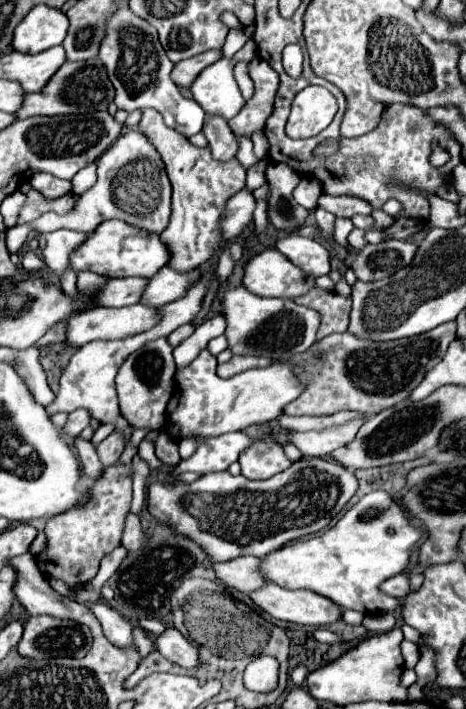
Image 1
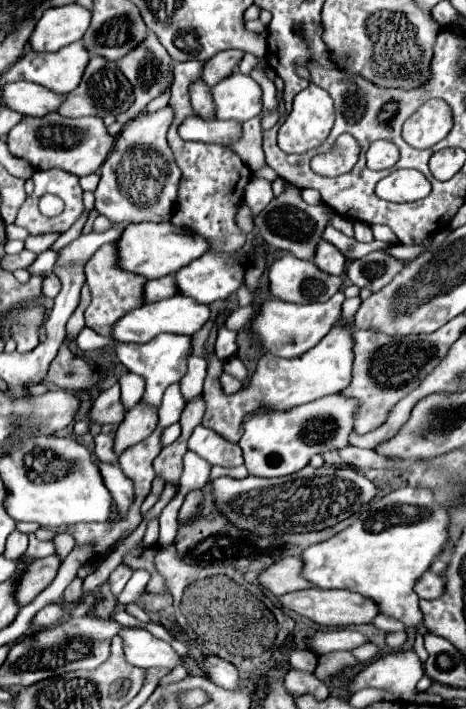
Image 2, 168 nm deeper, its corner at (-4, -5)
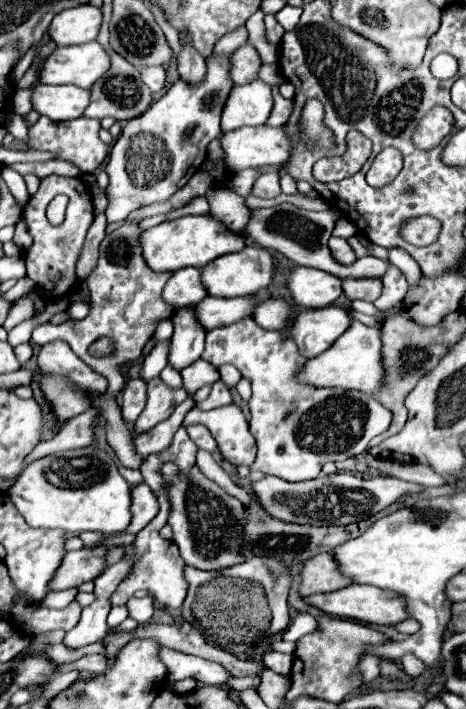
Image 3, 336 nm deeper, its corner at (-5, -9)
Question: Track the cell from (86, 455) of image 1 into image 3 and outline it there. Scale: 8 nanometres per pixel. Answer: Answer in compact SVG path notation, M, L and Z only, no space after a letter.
M137 484L131 488L131 524L119 534L137 534L149 524L149 520L159 512L159 504L147 484Z

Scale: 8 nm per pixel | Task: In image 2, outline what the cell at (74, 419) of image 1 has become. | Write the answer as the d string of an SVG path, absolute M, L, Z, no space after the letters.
M114 384L112 388L100 392L100 396L94 400L90 408L90 420L98 424L114 424L118 426L124 420L126 408L120 400L120 384Z

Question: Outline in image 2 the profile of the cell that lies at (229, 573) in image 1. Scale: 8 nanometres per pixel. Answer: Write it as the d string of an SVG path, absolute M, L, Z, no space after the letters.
M300 556L286 558L286 560L272 564L270 568L266 568L260 574L260 582L276 596L314 586L302 576L302 558Z

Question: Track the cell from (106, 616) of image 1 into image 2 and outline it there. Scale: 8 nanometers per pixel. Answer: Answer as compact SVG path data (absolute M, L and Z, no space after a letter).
M126 628L120 632L120 636L124 638L126 660L134 666L140 666L140 668L162 666L162 668L172 670L184 664L182 656L178 656L176 650L168 642L152 636L146 630Z

